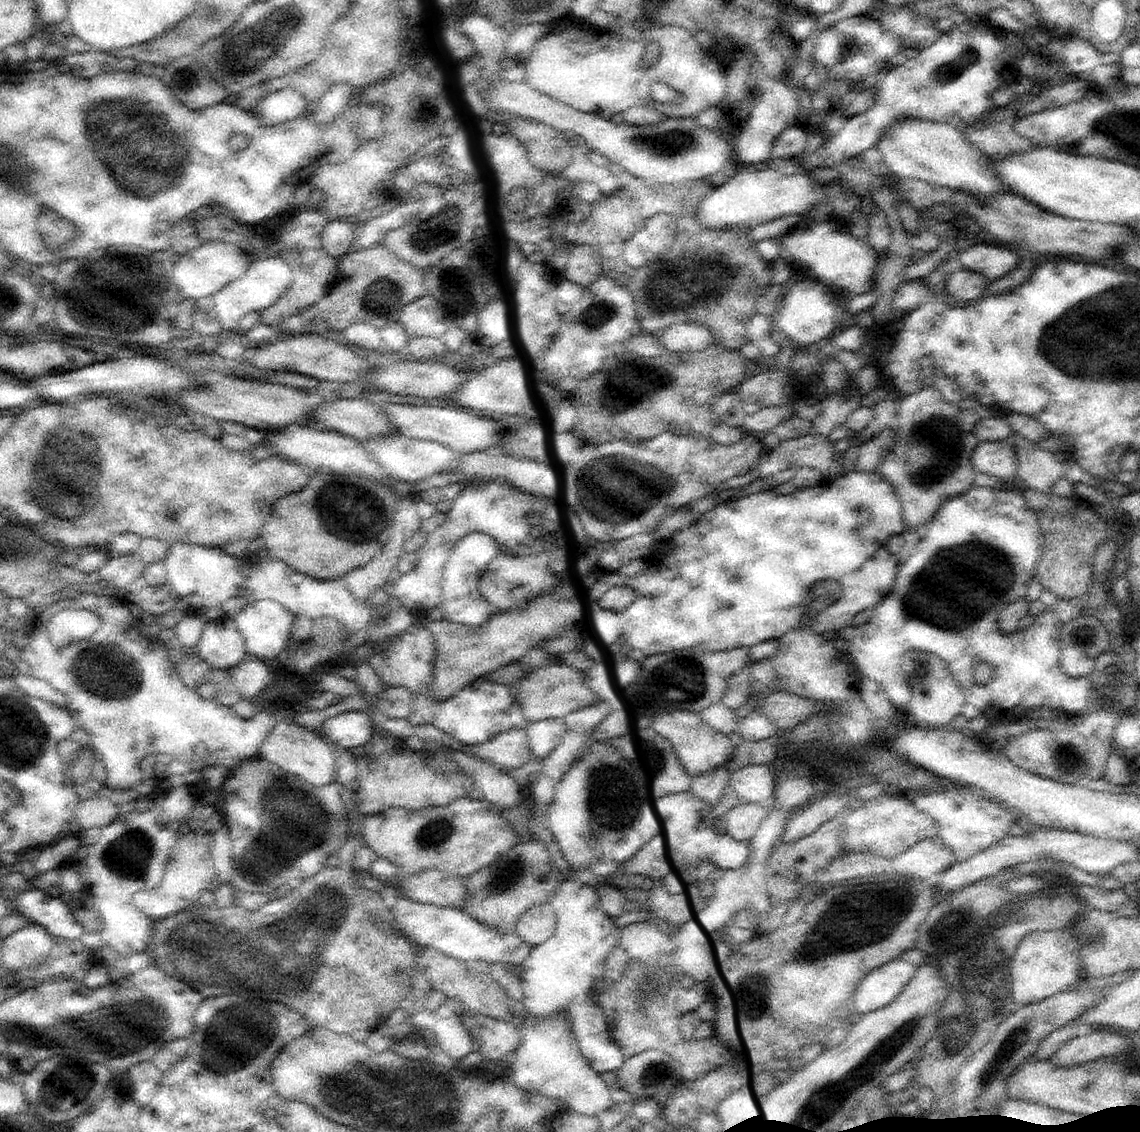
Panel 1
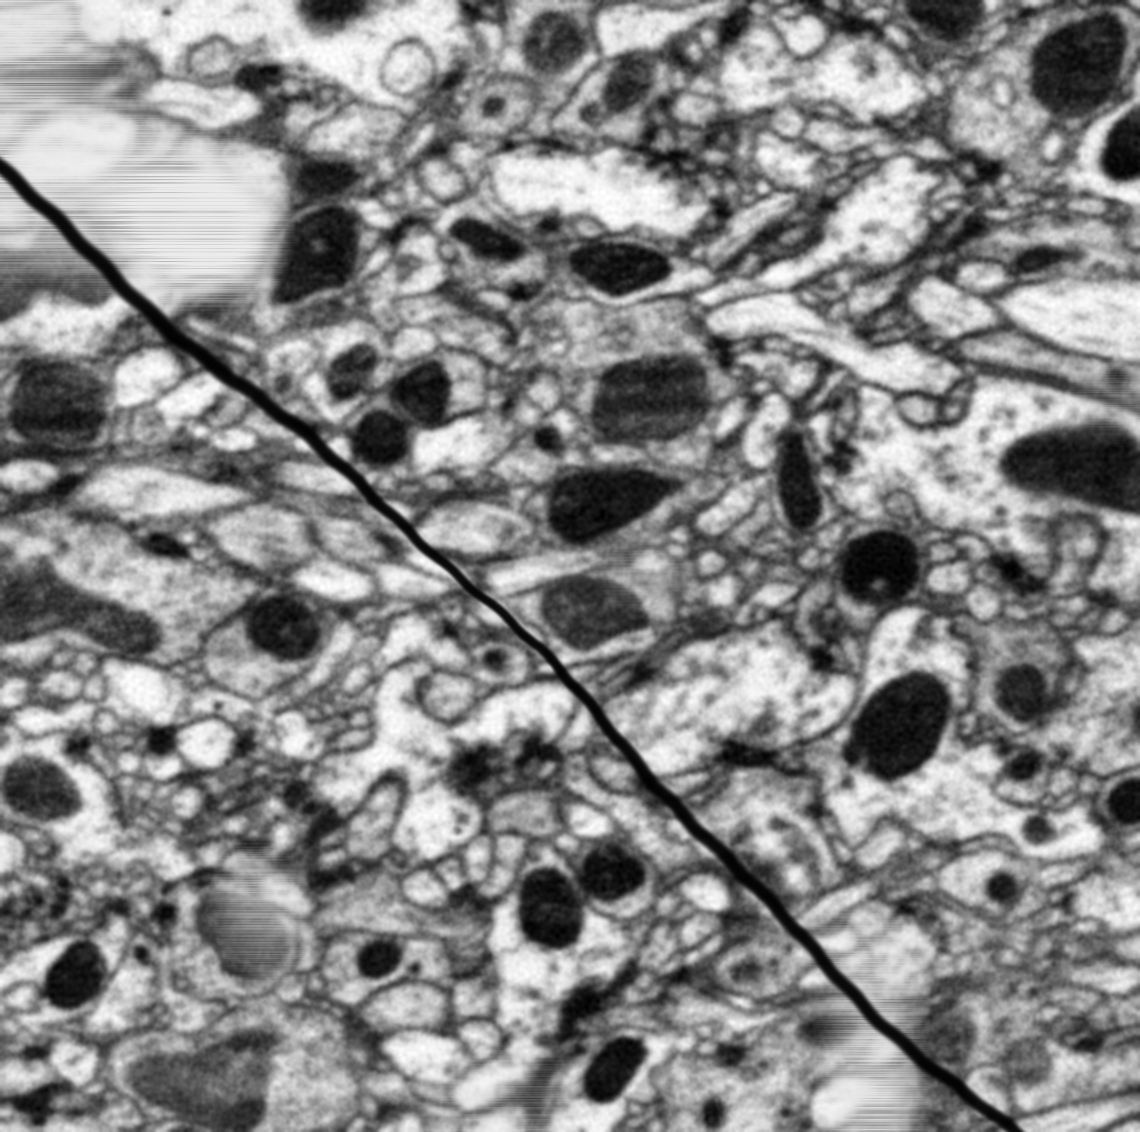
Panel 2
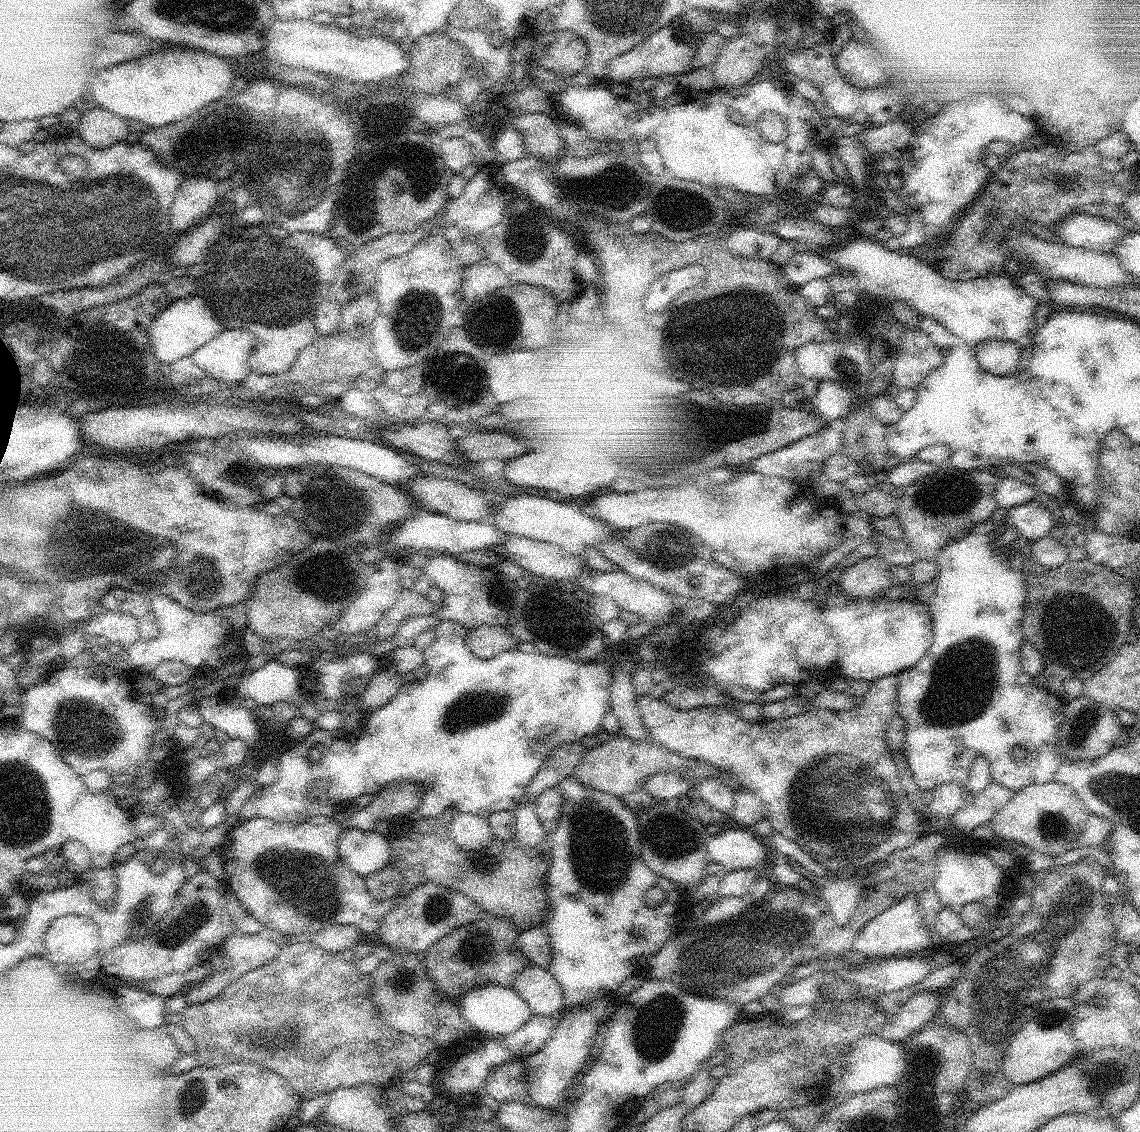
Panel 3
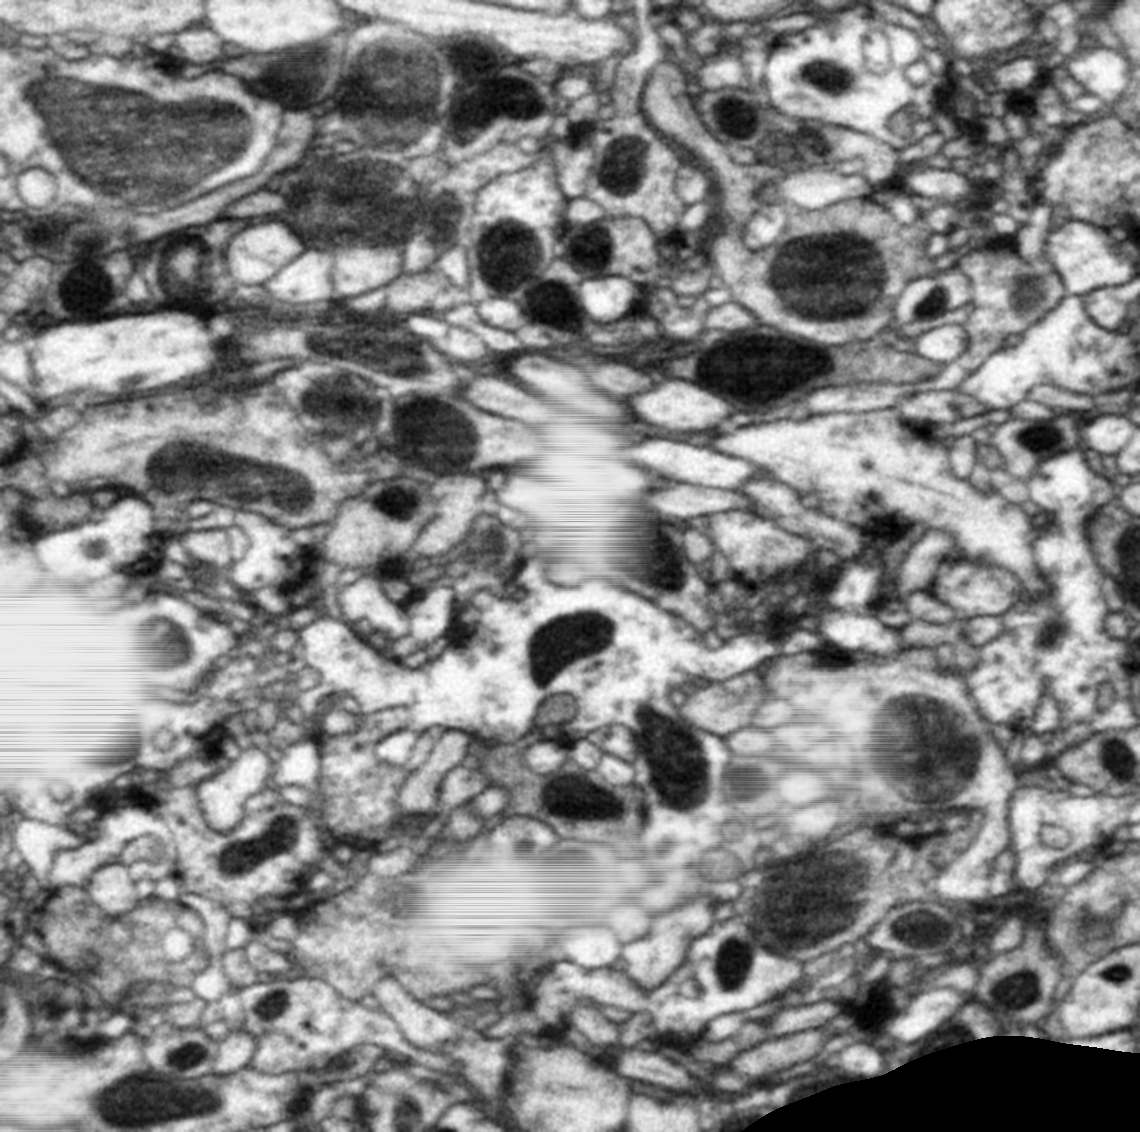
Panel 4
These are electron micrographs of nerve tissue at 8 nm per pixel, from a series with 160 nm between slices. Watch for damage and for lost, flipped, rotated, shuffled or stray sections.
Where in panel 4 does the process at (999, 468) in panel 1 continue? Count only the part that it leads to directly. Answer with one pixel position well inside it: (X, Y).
(1135, 460)

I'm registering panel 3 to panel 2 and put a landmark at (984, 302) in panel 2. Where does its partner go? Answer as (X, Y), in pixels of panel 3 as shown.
(1050, 248)

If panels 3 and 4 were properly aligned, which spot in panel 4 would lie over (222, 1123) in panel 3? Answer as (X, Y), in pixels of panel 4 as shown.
(296, 1047)

